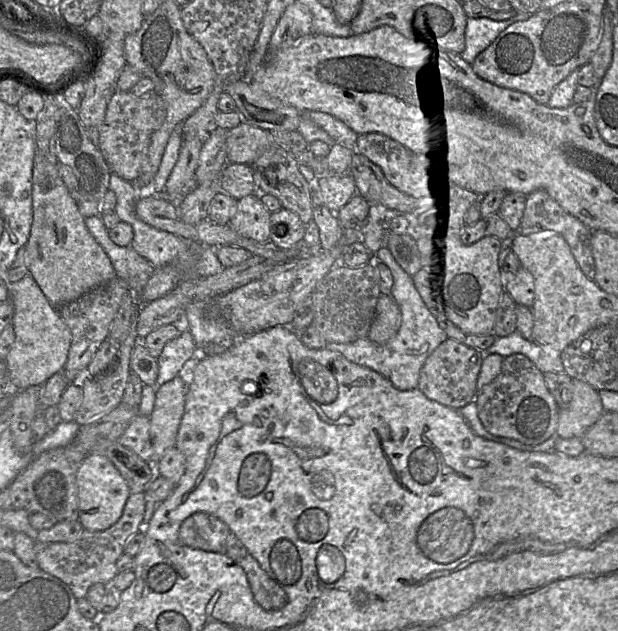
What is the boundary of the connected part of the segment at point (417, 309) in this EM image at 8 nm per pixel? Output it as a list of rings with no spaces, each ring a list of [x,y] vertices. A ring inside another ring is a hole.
[[[381,247],[374,254],[373,262],[385,264],[393,276],[390,295],[399,305],[402,315],[401,326],[396,336],[386,344],[377,344],[366,336],[348,343],[328,343],[324,348],[338,351],[349,361],[381,374],[398,390],[413,390],[418,388],[424,361],[448,336],[424,304],[413,284],[412,276],[398,265],[387,247]]]

